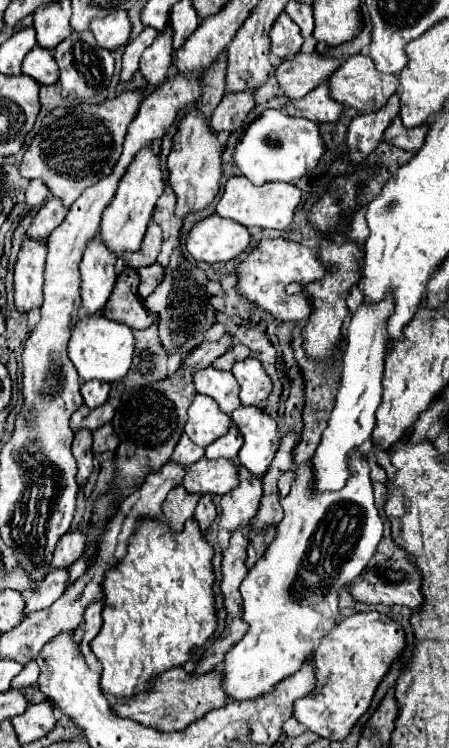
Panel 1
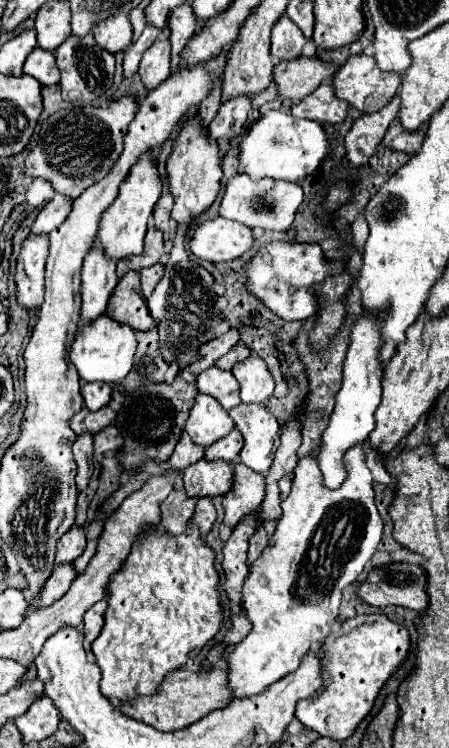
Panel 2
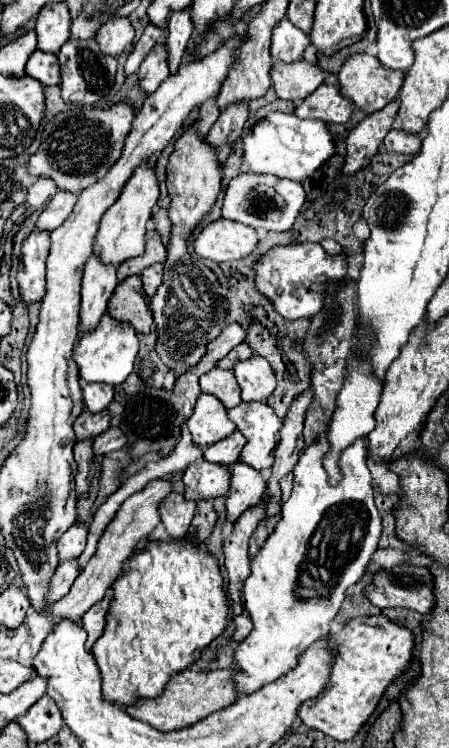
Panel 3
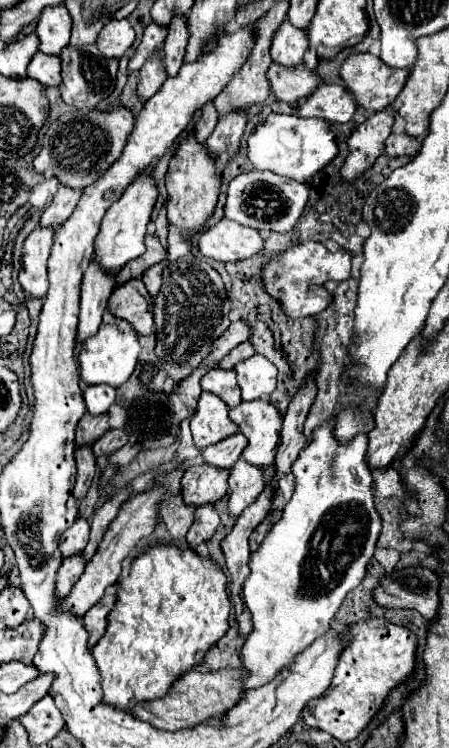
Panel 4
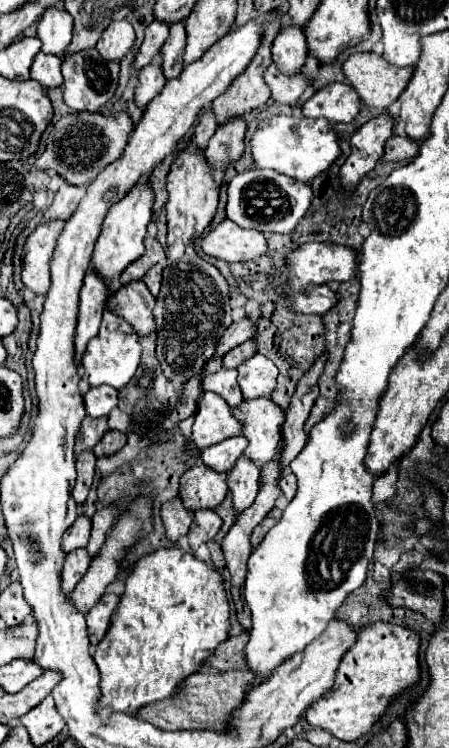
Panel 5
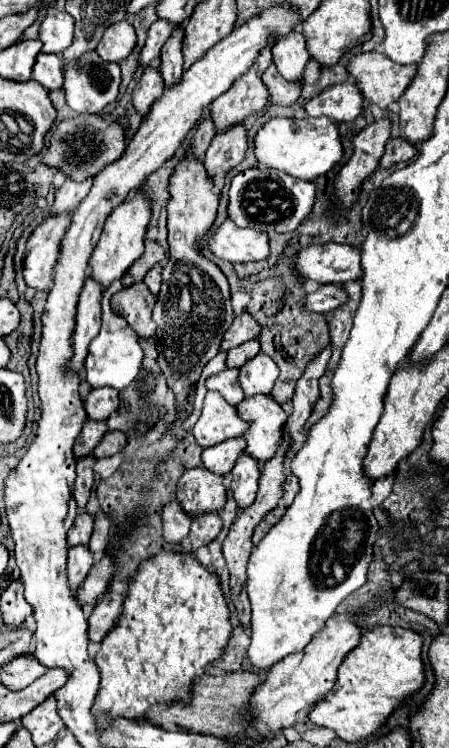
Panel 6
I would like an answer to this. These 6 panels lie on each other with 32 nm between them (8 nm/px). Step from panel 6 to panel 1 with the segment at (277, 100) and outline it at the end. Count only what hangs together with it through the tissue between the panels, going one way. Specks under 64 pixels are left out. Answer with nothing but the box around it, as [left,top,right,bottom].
[274,52,340,100]

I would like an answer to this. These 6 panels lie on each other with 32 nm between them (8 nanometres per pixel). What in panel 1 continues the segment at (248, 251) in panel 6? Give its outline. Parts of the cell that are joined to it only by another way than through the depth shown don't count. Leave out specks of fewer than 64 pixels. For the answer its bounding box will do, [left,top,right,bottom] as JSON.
[186,214,248,264]

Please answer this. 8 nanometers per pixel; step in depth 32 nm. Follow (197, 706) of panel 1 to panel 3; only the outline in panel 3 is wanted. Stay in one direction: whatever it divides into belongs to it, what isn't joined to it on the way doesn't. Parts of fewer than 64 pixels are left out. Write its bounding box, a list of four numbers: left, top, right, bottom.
[126,670,238,732]

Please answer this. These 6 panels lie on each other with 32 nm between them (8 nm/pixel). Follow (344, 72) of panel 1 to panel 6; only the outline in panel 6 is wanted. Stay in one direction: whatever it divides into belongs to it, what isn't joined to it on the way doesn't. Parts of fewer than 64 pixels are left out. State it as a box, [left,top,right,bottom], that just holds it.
[348,52,418,110]

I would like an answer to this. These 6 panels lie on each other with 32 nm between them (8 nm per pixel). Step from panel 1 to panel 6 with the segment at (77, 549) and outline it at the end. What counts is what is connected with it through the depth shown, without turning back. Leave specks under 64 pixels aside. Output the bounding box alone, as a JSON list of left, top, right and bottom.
[70,512,94,546]

